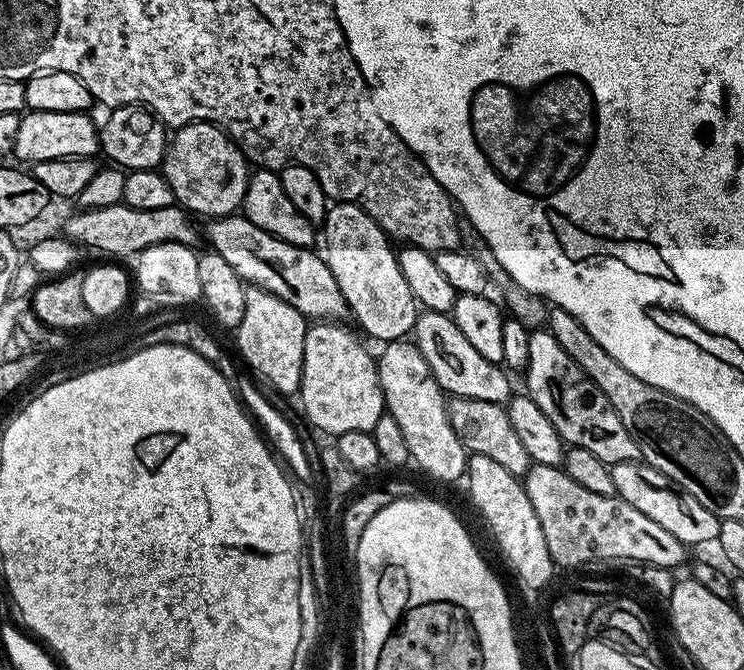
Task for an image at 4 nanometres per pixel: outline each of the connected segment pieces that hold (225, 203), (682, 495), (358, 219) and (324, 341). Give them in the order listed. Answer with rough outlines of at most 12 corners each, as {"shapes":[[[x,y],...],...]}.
{"shapes":[[[206,120],[171,133],[162,171],[176,204],[241,211],[250,164]],[[643,462],[611,465],[616,495],[678,542],[713,543],[721,520]],[[357,204],[322,255],[365,337],[405,339],[418,305],[393,241]],[[340,322],[306,334],[298,401],[332,438],[386,414],[377,361]]]}

